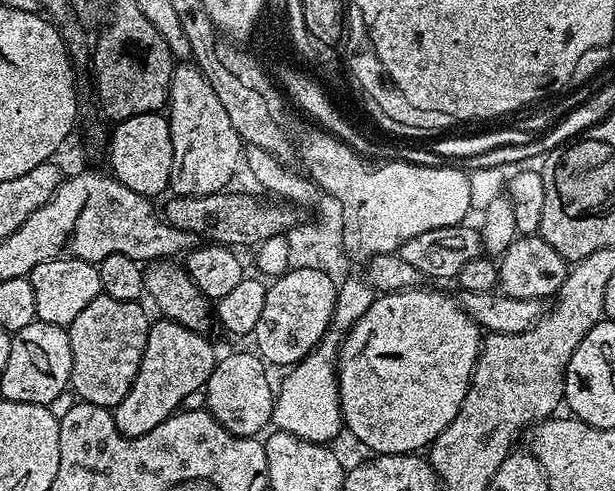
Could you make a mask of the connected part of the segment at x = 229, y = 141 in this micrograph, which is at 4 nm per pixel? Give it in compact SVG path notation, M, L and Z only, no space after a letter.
M181 62L173 69L167 105L173 165L169 188L175 196L206 196L226 191L243 160L241 135L231 126L219 94L211 90L211 82L192 62Z

